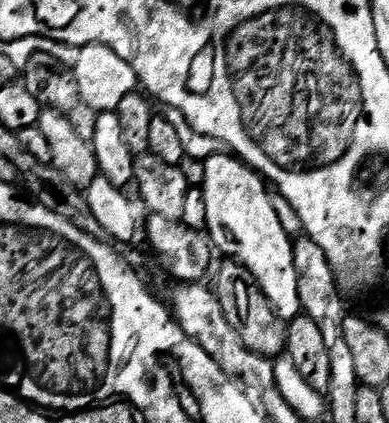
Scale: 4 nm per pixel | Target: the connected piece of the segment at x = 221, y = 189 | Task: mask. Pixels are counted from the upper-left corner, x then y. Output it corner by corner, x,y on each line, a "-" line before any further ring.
217,154
204,161
206,178
204,179
204,197
206,198
206,235
212,241
213,249
221,252
221,257
236,260
250,274
254,274
256,285
266,294
272,309
285,322
301,315
300,299
298,298
298,274
294,270
293,237
282,230
282,222
278,222
278,214
274,214
270,188
259,172
252,171
243,160
232,154

